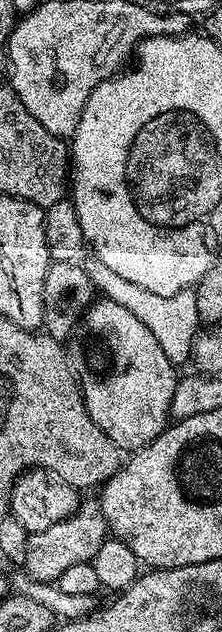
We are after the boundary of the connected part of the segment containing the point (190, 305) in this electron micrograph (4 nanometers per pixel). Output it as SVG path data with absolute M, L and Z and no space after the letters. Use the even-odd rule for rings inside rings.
M95 259L89 260L86 268L88 278L92 281L92 288L97 294L103 295L107 300L118 303L118 307L126 307L130 315L134 315L145 327L150 327L150 335L158 339L162 351L166 351L166 359L174 367L180 367L183 361L187 362L192 356L192 344L196 342L196 334L202 322L198 315L196 294L192 289L183 289L174 295L154 295L154 291L146 291L146 287L138 287L138 283L130 283L130 279L122 279L106 267L106 263Z

